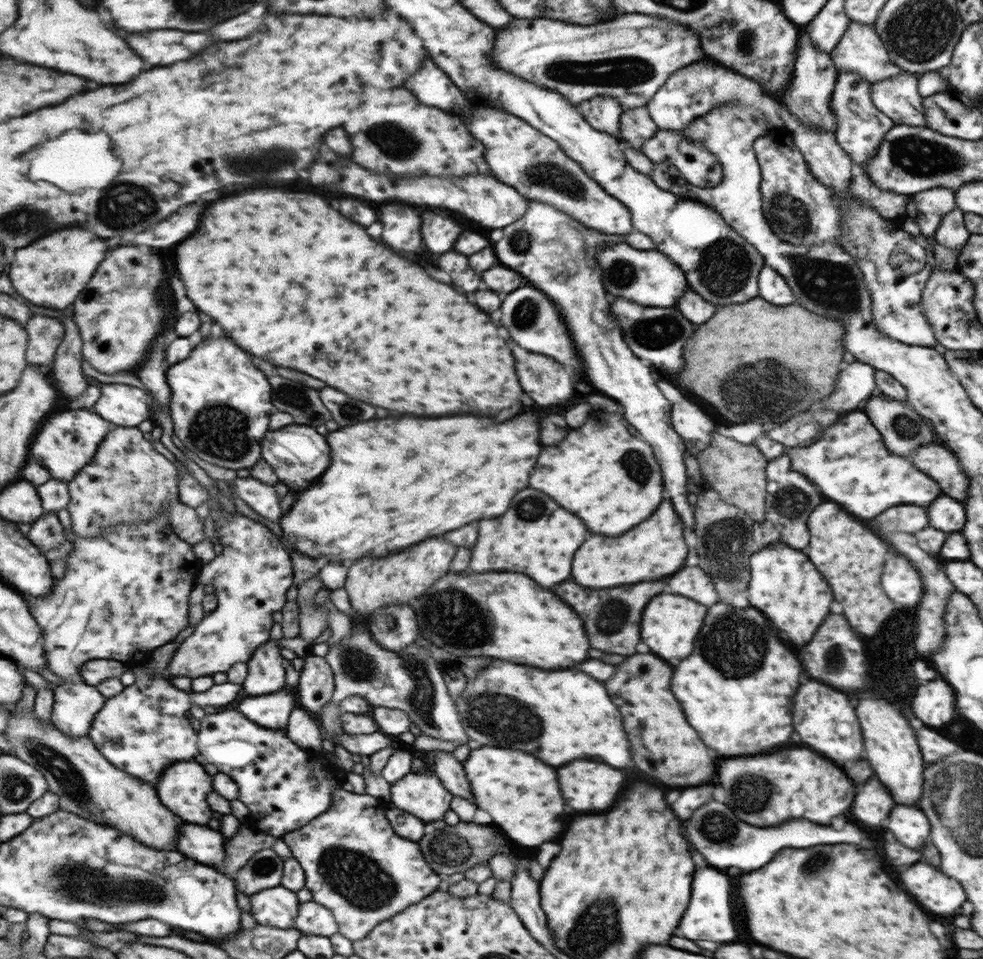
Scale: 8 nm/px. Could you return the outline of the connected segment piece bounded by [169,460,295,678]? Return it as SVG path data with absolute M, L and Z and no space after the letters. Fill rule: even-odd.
M176 460L176 462L181 468L179 484L181 500L195 509L201 504L209 502L209 506L211 506L209 515L214 521L216 520L217 533L220 537L219 543L222 545L222 553L205 564L198 576L199 583L213 585L213 593L217 596L219 606L212 613L205 615L196 625L194 632L181 642L177 654L173 654L173 660L169 666L173 676L201 678L201 676L213 676L218 672L227 673L230 671L229 668L237 662L251 661L255 652L259 650L259 646L263 646L271 640L271 630L275 626L273 614L285 608L288 602L287 592L294 584L295 574L289 552L283 548L281 540L277 538L277 534L273 534L273 530L269 526L255 521L253 518L247 518L245 514L237 511L231 513L222 507L217 507L215 499L211 497L211 491L193 476L193 472L181 460Z

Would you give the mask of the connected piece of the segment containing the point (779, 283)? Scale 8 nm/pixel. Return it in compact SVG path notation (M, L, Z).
M767 265L758 274L758 296L775 304L775 306L785 306L791 304L795 298L791 294L790 285L785 278Z

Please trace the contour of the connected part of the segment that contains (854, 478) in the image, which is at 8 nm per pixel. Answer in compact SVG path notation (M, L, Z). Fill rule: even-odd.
M862 410L840 414L835 422L815 436L819 436L819 440L813 438L815 442L793 447L789 452L791 470L807 479L811 478L811 482L819 486L829 500L843 506L843 510L849 514L873 518L895 504L913 504L925 508L933 498L939 496L938 483L927 478L907 458L892 454L879 430Z

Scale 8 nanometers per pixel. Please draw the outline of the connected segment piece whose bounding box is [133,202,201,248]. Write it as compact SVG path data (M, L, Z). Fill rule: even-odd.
M201 202L193 204L193 210L189 214L173 214L169 220L159 222L155 228L145 230L135 236L133 244L143 244L151 248L169 248L185 238L189 238L201 220Z

